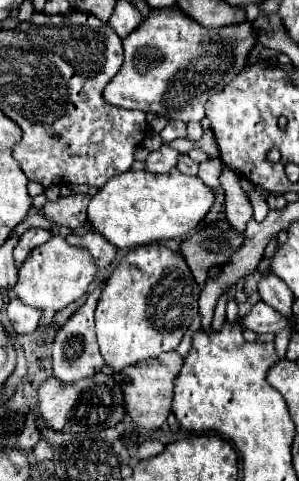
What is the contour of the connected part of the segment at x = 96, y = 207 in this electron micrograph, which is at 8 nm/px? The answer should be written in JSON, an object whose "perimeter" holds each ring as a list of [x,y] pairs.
{"perimeter":[[[176,167],[170,173],[156,175],[148,171],[126,171],[116,177],[112,177],[100,191],[98,195],[92,197],[88,205],[88,221],[94,225],[94,231],[104,235],[112,245],[118,249],[132,249],[136,245],[146,245],[162,239],[176,239],[182,237],[206,217],[210,207],[214,205],[214,189],[208,187],[200,177],[184,175]]]}

